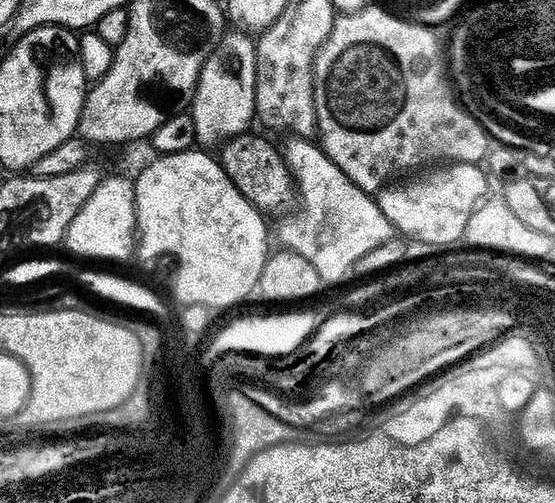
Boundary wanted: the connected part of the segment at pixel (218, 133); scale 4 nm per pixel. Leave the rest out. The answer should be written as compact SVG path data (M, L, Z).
M236 34L240 36L228 36L221 44L213 47L208 61L200 72L200 81L196 87L196 96L190 105L190 115L194 118L194 130L196 131L196 143L201 149L216 150L233 140L236 136L245 135L252 124L252 119L257 119L256 107L256 49L257 41L248 34Z

